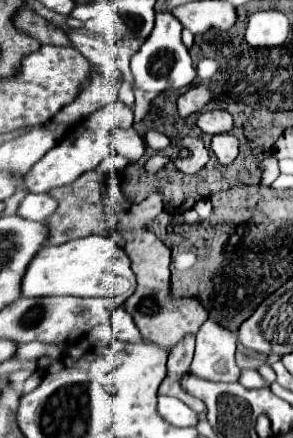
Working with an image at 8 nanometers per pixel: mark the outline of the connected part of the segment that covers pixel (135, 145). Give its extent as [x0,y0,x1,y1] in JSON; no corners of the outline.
[113,128,145,162]

